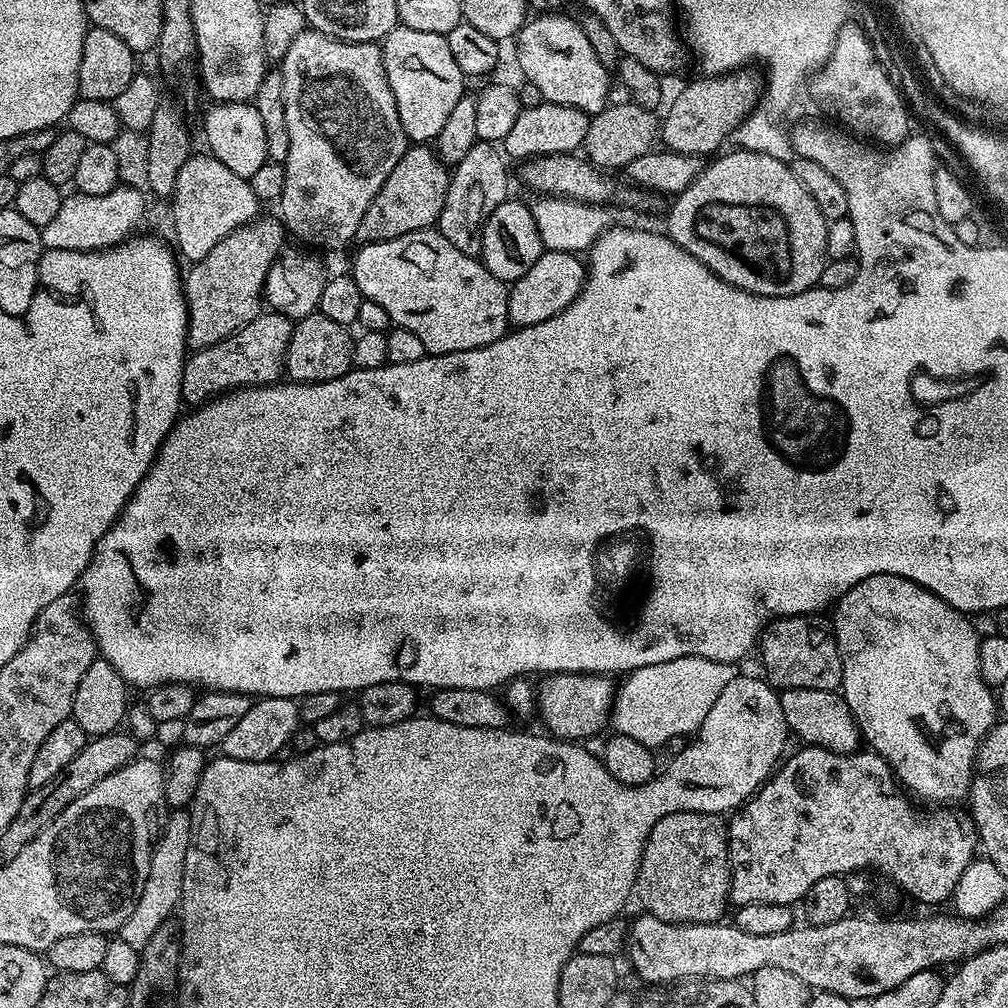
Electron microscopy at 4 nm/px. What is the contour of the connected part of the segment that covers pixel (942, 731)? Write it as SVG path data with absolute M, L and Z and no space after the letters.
M878 574L858 582L858 586L854 586L841 600L836 601L832 614L830 627L833 636L836 637L838 654L842 658L842 670L844 671L842 695L852 713L856 715L856 723L860 726L863 743L871 751L877 752L891 766L897 781L917 801L920 799L925 800L928 804L948 806L951 805L948 804L951 800L960 800L963 796L965 799L972 790L972 774L976 766L976 754L980 751L980 744L986 733L998 720L998 700L993 689L989 688L987 682L982 678L980 669L981 637L977 636L973 630L971 619L954 606L950 606L942 598L935 596L930 590L926 590L906 578L890 574Z

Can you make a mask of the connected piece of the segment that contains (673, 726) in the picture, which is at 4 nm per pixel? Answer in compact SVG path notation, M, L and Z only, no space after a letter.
M687 656L674 658L674 662L658 662L654 666L642 666L638 670L627 673L623 677L624 685L619 685L612 702L610 724L619 735L634 738L634 742L642 742L642 746L660 750L663 744L676 740L679 736L691 737L706 722L706 714L710 714L710 706L718 702L718 694L726 690L726 686L734 675L731 664L710 662L710 658Z

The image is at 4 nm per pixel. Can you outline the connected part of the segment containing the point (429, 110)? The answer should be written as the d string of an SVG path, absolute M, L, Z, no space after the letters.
M403 26L392 29L389 36L382 41L386 78L390 82L390 90L394 94L394 102L398 106L398 118L402 122L402 130L412 142L432 142L436 135L446 126L446 118L458 106L458 102L466 95L466 77L458 70L458 62L454 62L454 54L450 54L450 42L442 34L426 34L423 30L410 30Z

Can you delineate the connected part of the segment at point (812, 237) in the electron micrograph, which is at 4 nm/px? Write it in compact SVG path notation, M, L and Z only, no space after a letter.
M735 151L705 163L698 179L671 201L666 235L720 280L747 292L789 296L817 287L826 263L828 221L785 161Z

